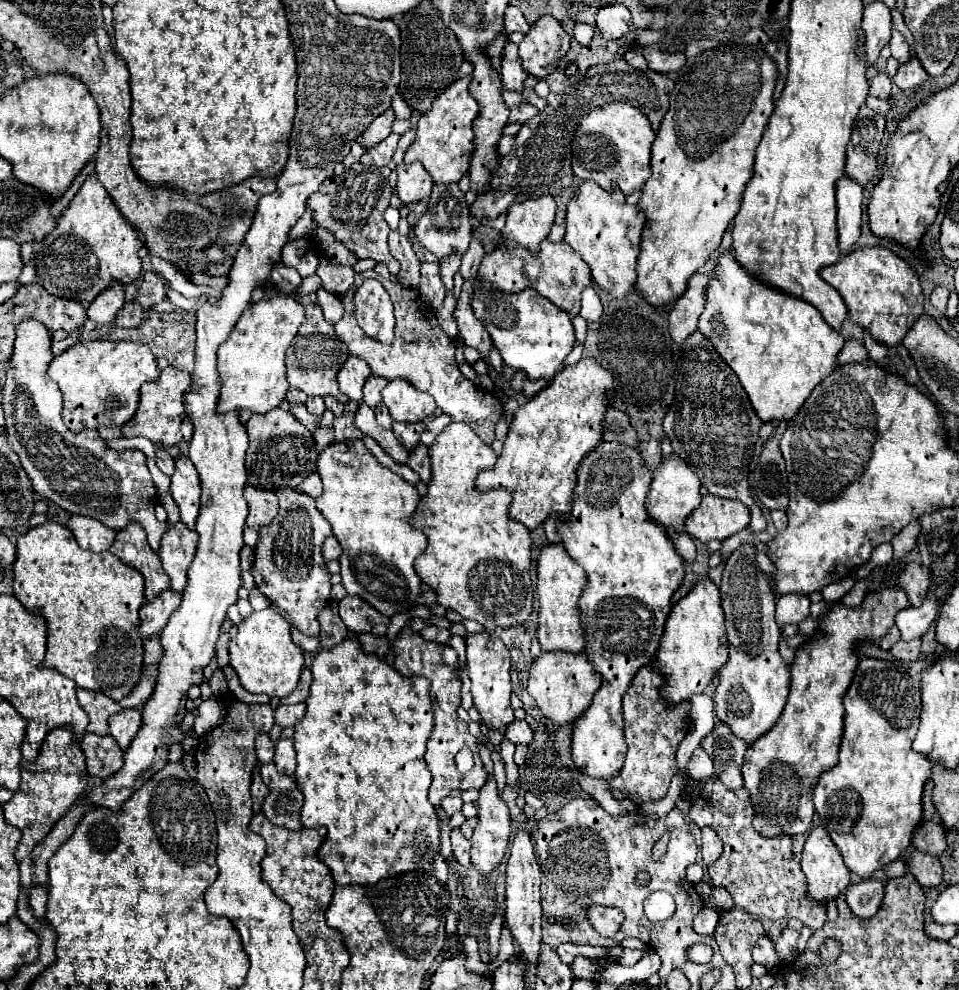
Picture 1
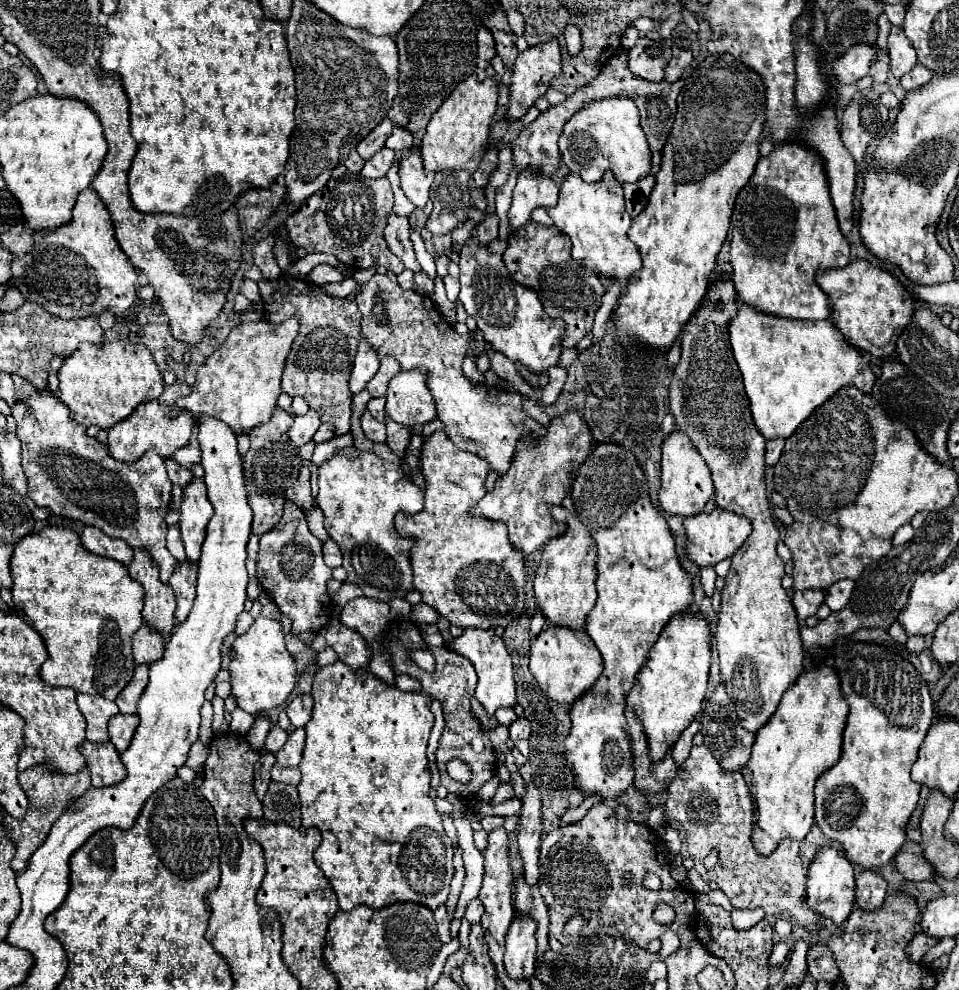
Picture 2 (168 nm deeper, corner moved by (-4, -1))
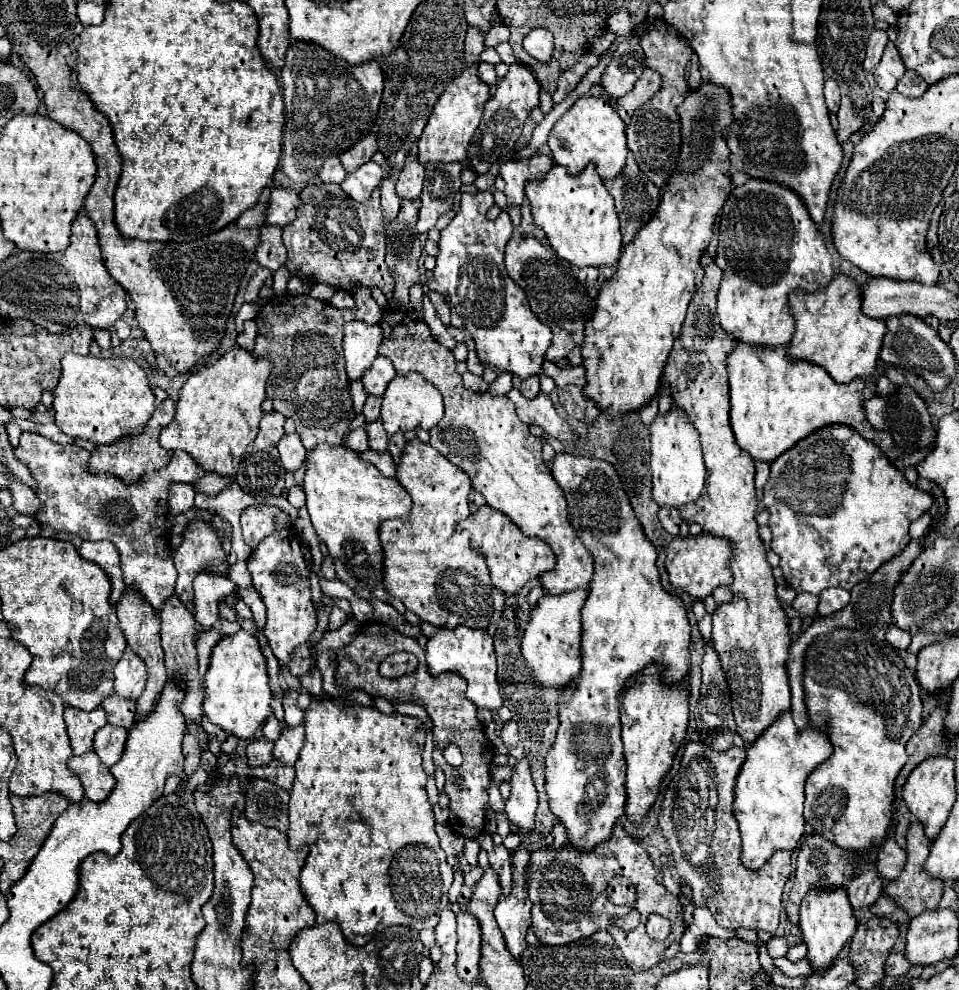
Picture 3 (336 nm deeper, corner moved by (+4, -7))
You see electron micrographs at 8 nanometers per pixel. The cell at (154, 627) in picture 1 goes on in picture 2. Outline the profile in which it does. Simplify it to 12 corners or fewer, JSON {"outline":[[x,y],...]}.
{"outline":[[140,627],[132,637],[134,665],[160,659],[164,645],[156,631]]}

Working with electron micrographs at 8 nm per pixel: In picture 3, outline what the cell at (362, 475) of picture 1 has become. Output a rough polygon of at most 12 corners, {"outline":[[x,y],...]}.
{"outline":[[316,445],[306,507],[352,591],[384,581],[378,529],[412,499],[344,445]]}

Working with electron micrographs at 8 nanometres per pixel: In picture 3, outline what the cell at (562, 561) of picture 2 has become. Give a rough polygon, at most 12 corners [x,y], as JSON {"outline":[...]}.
{"outline":[[382,309],[380,355],[444,397],[430,445],[552,547],[558,595],[594,559],[542,439],[508,397],[468,391],[422,319]]}

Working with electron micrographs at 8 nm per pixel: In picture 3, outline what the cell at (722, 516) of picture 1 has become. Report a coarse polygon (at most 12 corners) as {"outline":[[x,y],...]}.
{"outline":[[674,537],[666,571],[694,599],[728,585],[732,541]]}

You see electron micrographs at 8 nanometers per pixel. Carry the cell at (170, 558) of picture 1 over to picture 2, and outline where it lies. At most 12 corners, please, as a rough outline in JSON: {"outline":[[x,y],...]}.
{"outline":[[180,563],[170,577],[176,623],[184,623],[196,595],[196,565]]}

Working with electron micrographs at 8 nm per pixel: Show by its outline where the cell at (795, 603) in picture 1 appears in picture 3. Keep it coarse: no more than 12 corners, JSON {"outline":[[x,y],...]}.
{"outline":[[798,593],[792,607],[802,617],[816,615],[818,595]]}

